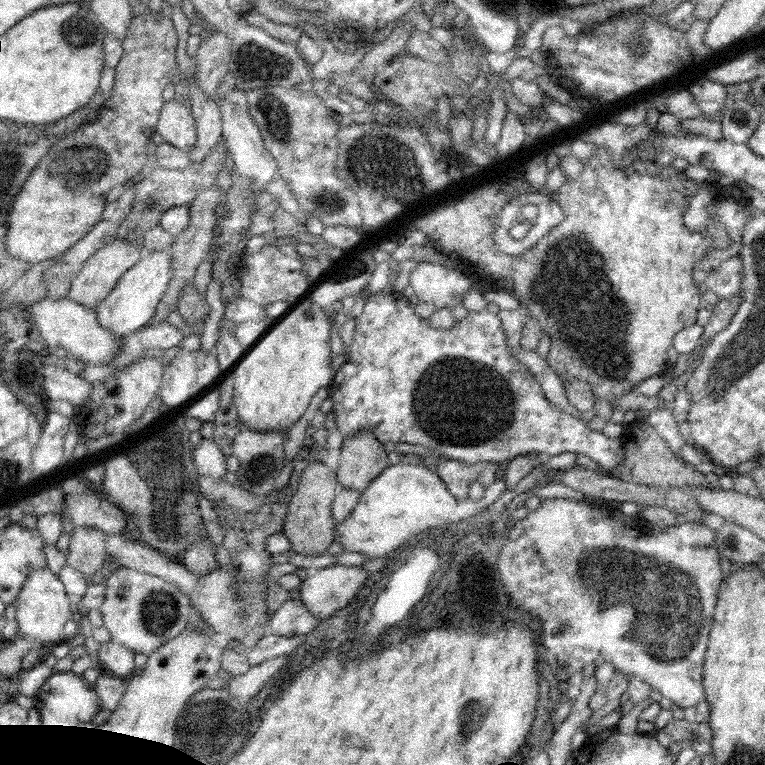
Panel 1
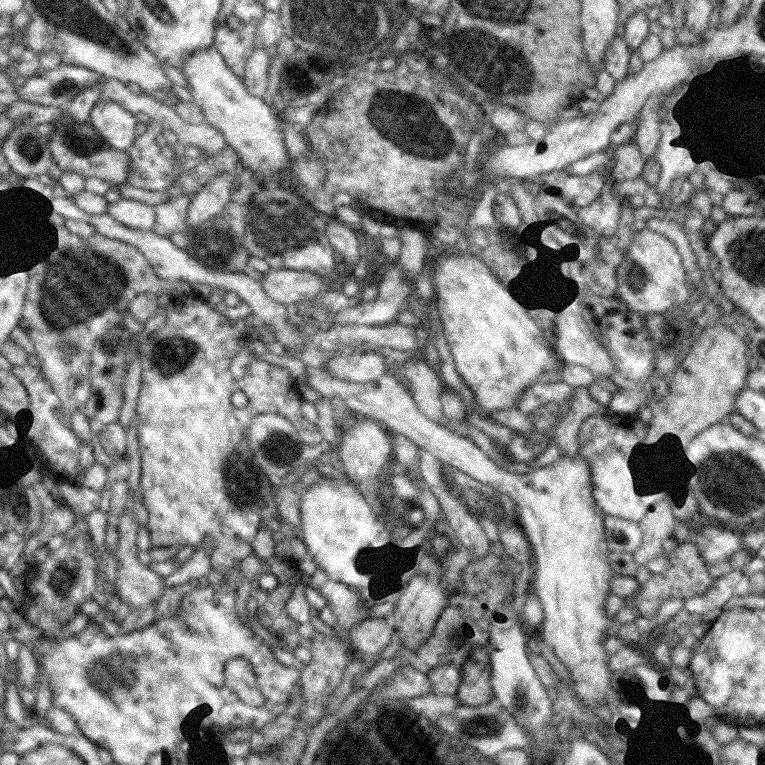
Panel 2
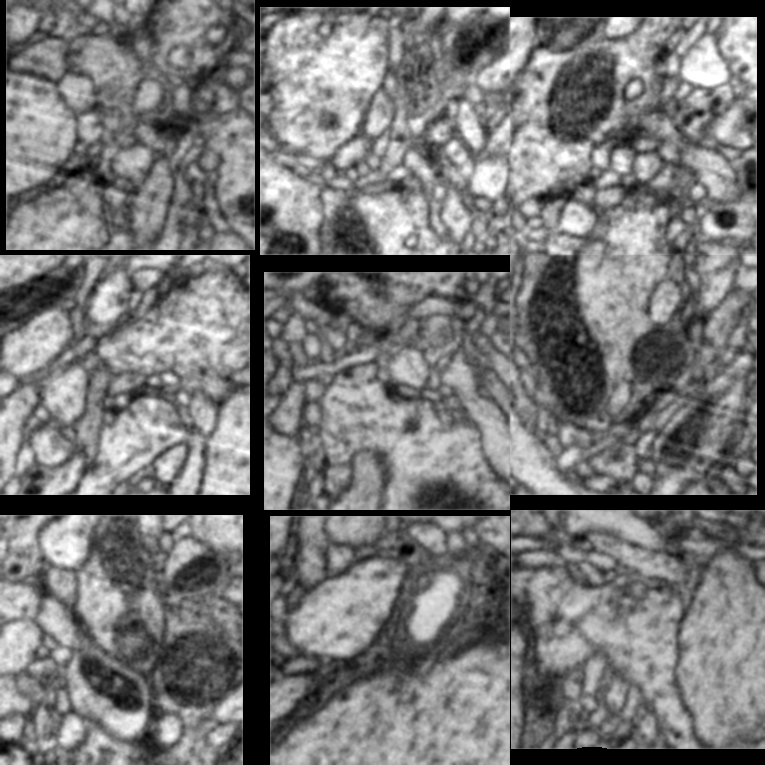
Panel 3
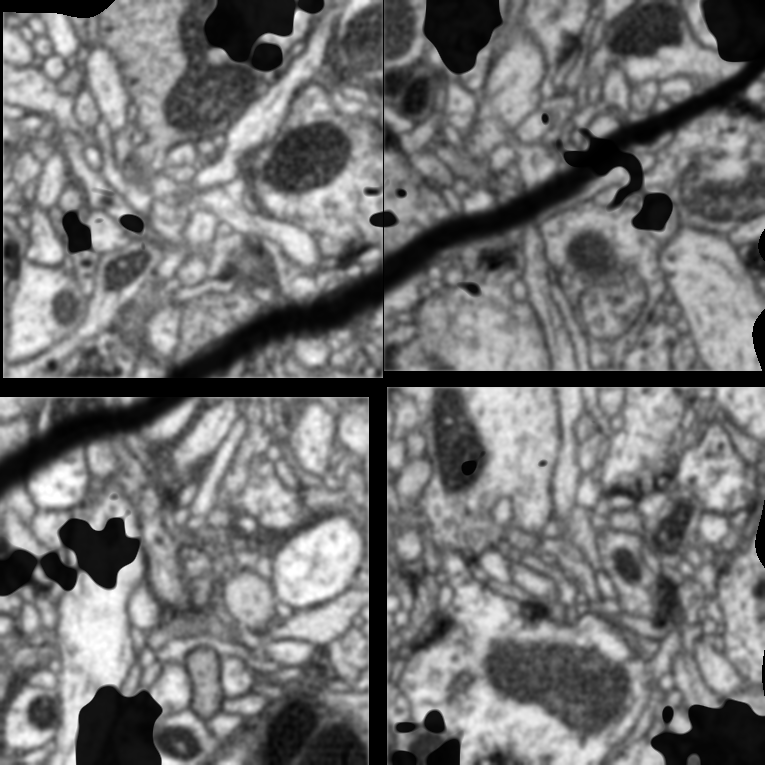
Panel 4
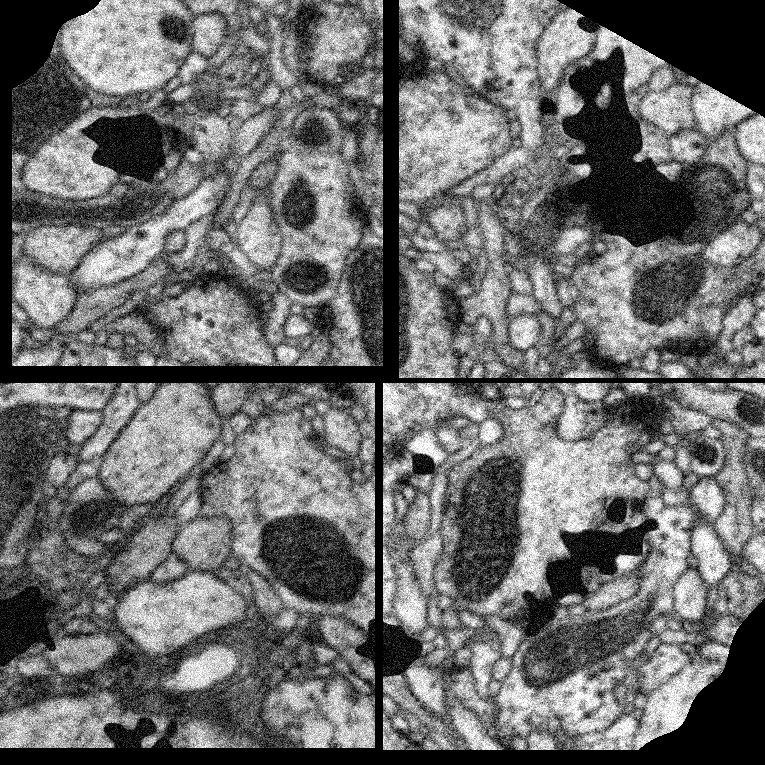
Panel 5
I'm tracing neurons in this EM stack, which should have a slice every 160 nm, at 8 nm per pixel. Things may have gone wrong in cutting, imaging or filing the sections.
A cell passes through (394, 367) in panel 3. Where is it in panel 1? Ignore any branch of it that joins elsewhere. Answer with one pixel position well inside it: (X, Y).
(433, 284)

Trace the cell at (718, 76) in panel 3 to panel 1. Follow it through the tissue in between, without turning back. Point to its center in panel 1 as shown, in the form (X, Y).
(744, 2)

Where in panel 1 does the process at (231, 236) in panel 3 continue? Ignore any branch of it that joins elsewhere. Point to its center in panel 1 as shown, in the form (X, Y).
(243, 139)

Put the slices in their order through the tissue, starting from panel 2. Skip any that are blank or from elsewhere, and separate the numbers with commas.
2, 4, 1, 5, 3

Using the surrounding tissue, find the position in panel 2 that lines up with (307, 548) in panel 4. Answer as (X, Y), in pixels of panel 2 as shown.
(368, 535)

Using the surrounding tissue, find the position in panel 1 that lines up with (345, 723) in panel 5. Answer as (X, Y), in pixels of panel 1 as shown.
(578, 538)

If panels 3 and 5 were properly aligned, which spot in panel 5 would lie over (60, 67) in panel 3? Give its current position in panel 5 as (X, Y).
(197, 10)

